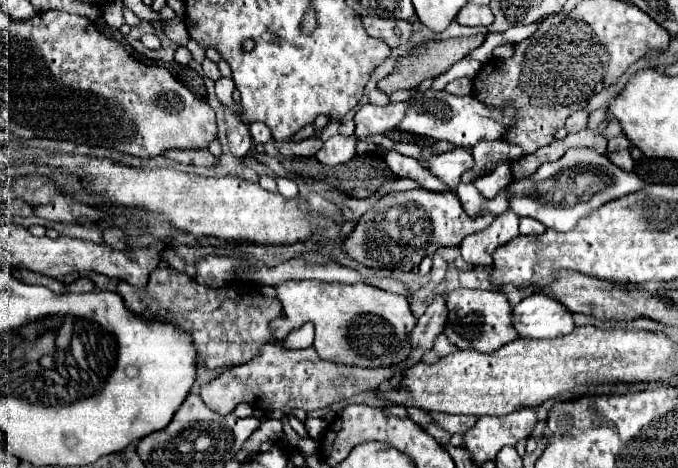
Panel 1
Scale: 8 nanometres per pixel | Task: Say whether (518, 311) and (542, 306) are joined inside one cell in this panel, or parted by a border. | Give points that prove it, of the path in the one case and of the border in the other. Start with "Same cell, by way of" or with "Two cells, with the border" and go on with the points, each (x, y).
Same cell, by way of (520, 309)

